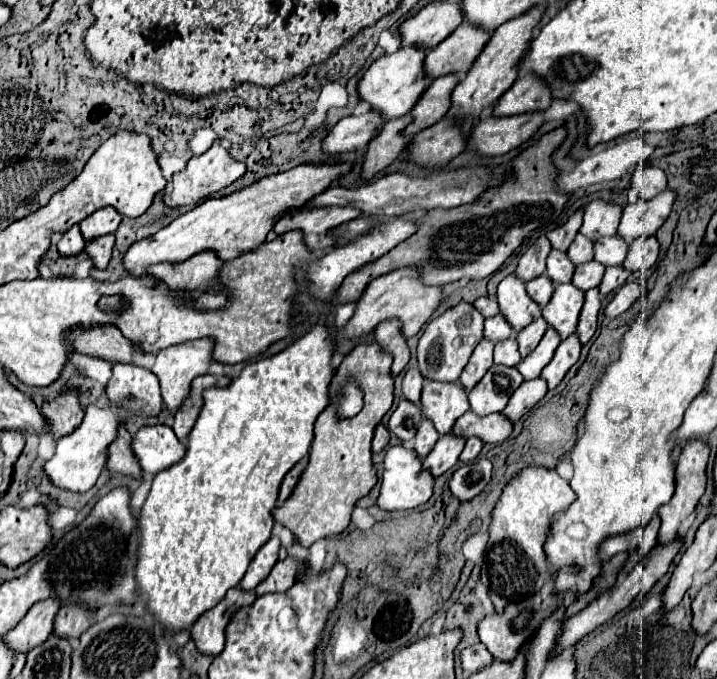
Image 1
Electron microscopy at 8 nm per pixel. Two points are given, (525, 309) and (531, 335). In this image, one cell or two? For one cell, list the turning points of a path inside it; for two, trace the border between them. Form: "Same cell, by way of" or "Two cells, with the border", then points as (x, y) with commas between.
Two cells, with the border (515, 333), (521, 332), (521, 329), (523, 329), (523, 327), (527, 327), (529, 323), (532, 323), (533, 321), (540, 319), (542, 316)

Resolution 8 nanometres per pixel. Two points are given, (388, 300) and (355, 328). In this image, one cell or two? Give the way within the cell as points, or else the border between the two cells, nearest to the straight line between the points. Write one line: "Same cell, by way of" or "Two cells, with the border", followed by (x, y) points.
Same cell, by way of (377, 304)

